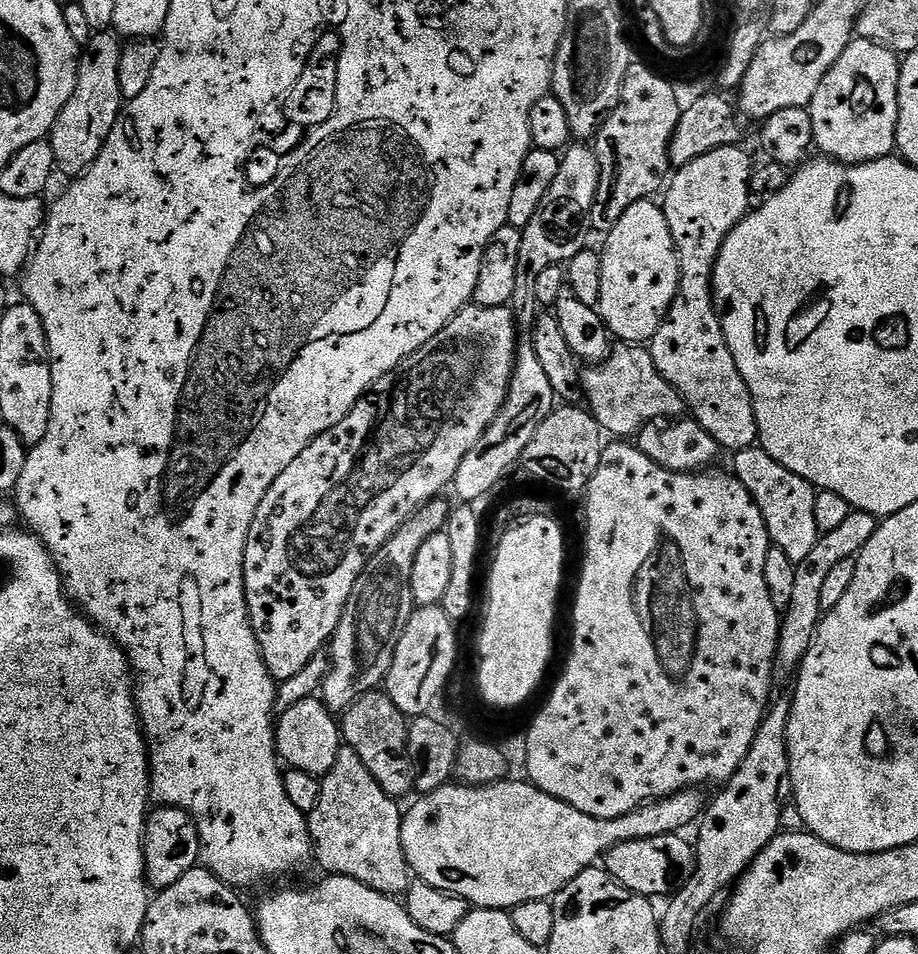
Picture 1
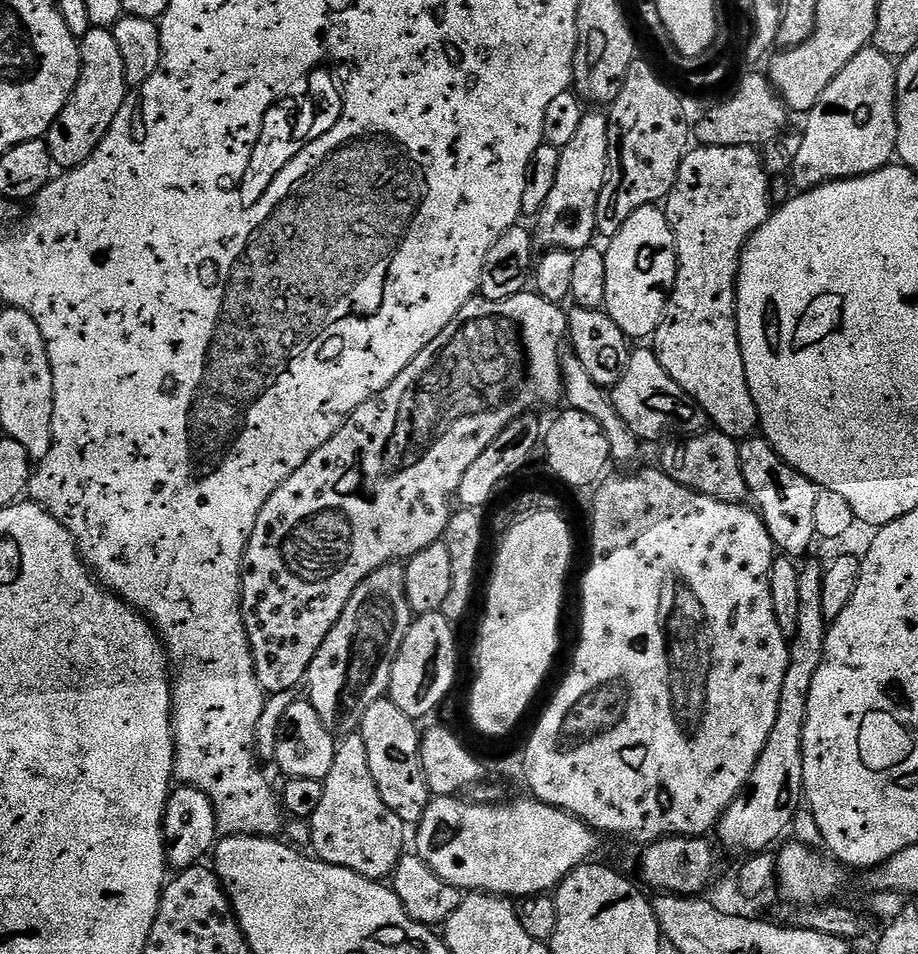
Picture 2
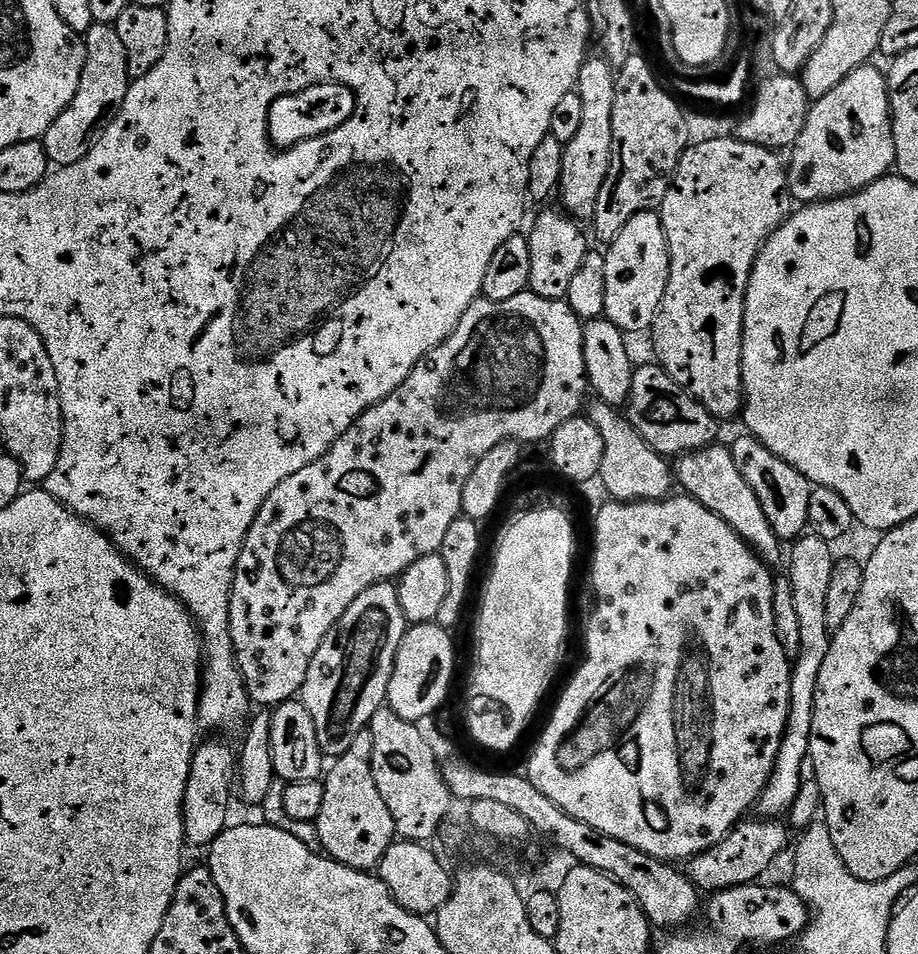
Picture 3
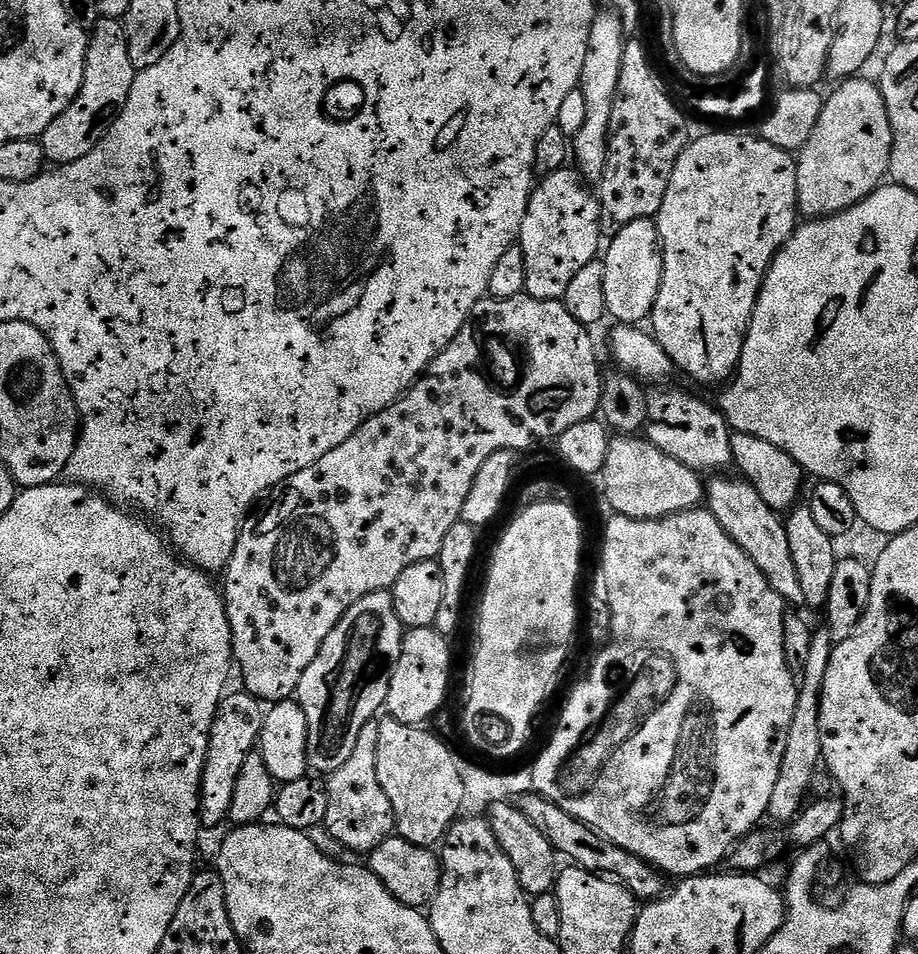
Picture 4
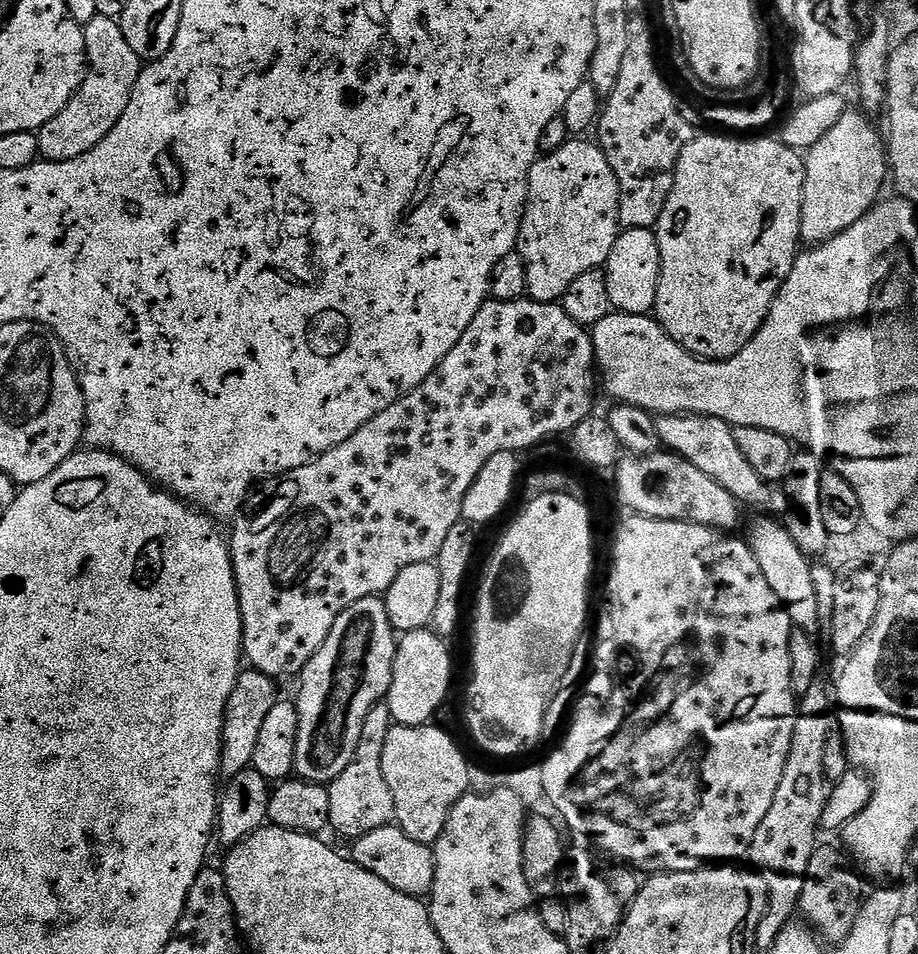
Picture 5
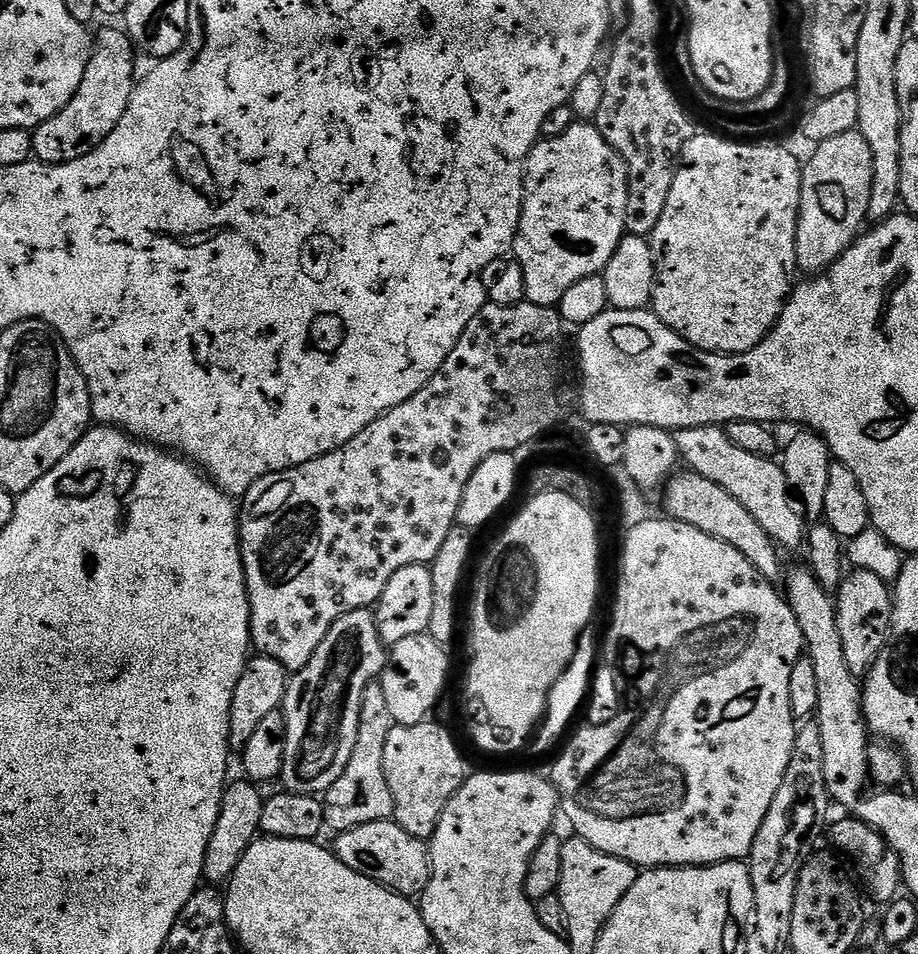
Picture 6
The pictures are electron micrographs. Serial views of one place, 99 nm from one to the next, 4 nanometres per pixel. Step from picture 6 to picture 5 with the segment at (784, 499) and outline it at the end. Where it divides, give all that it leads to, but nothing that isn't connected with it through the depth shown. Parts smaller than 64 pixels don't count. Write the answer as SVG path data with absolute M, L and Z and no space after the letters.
M661 416L656 420L656 429L660 435L660 443L667 451L676 453L690 466L698 466L702 474L710 474L722 490L726 490L741 505L764 504L768 500L769 481L758 478L758 472L750 462L746 462L746 454L738 450L738 442L734 442L732 425L722 422L722 418L709 416Z

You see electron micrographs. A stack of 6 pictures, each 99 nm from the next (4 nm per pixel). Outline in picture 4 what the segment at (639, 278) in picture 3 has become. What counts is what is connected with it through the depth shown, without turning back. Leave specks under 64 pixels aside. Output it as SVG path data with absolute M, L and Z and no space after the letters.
M655 219L635 220L621 228L619 232L607 241L606 251L602 259L606 266L606 306L608 316L616 319L620 326L640 326L652 315L652 307L658 298L658 290L662 286L662 274L664 273L664 254L660 250L660 231L656 229Z

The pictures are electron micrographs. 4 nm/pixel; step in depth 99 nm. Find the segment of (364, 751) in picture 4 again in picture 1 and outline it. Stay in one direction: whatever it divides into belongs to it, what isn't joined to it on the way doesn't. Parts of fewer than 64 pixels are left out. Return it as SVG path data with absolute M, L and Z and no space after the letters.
M347 746L341 747L334 766L330 766L328 773L320 782L322 798L318 798L318 806L307 813L308 833L312 835L312 851L325 873L334 876L349 876L354 882L362 882L362 886L370 886L370 890L378 890L384 896L400 898L407 893L414 883L414 873L408 866L408 859L402 850L402 808L397 801L387 796L378 786L374 774L366 770L362 758L354 754L354 750Z

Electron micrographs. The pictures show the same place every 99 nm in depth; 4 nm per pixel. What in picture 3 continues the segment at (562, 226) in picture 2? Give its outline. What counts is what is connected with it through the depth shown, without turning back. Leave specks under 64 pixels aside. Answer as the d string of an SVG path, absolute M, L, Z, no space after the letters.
M592 54L585 59L574 91L582 98L582 126L578 134L574 134L574 138L564 145L558 197L564 203L562 208L567 215L580 222L588 222L594 214L602 182L606 182L614 142L616 72L603 55Z

